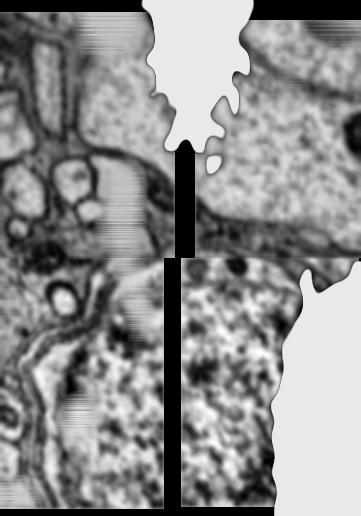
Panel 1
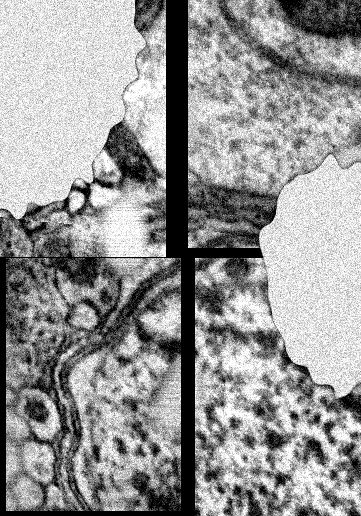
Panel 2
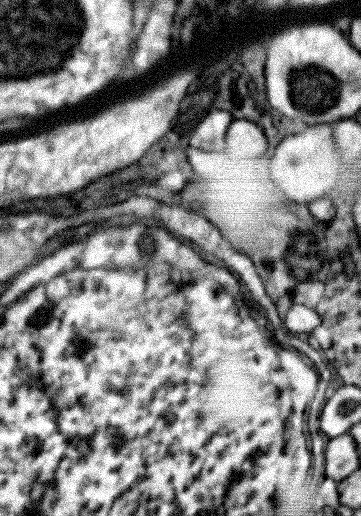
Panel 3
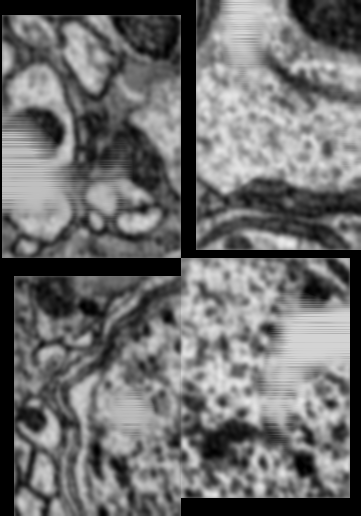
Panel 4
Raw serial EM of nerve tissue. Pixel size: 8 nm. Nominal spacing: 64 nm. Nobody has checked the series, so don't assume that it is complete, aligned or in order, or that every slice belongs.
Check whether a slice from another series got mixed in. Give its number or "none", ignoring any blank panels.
none

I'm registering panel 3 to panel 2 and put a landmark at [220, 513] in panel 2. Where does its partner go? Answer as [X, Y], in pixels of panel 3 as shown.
[167, 502]

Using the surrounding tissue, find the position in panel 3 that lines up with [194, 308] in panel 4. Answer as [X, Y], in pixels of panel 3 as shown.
[164, 326]

